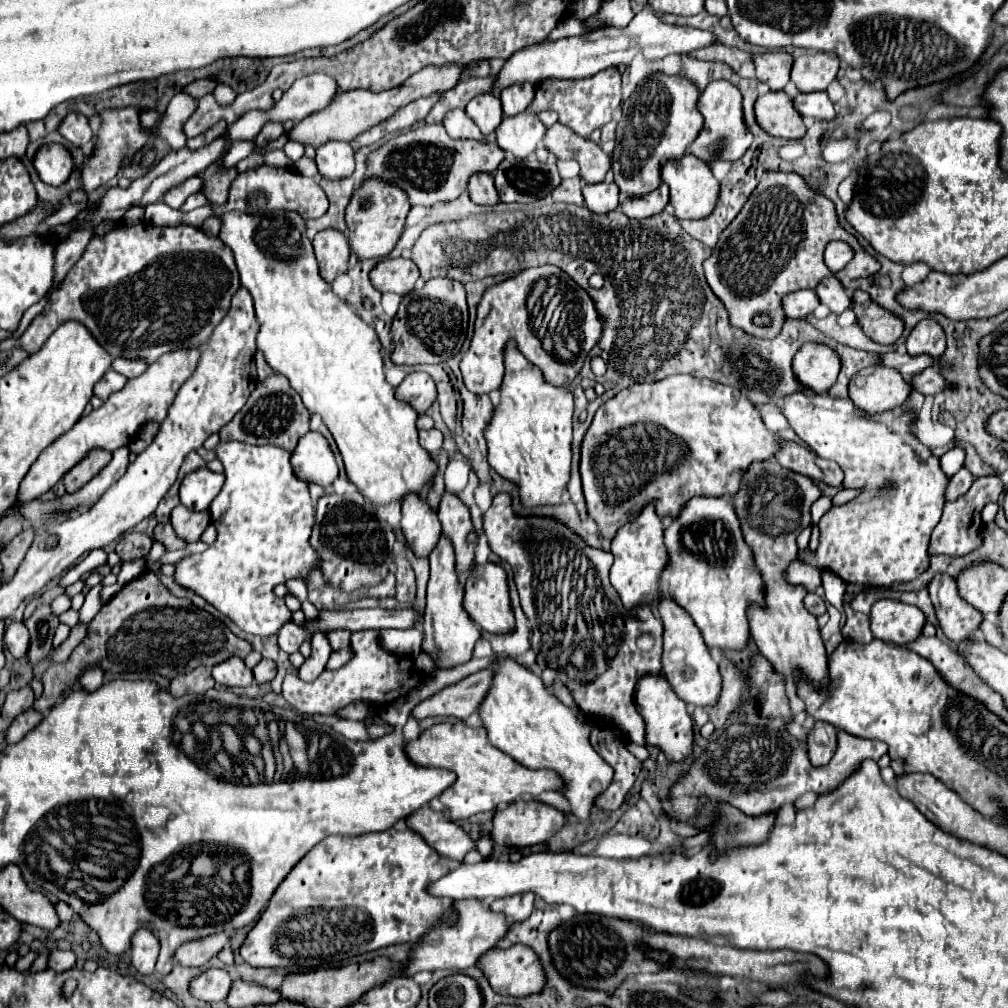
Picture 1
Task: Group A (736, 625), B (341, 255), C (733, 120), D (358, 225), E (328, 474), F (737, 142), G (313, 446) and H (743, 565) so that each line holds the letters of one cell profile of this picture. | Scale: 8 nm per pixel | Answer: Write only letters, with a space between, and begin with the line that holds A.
A H
B
C F
D
E G

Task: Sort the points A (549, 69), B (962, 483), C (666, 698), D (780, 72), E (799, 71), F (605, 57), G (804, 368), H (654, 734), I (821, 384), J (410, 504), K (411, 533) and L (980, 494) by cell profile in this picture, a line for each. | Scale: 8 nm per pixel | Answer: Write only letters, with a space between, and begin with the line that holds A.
A F
B
C H
D
E
G I
J K
L

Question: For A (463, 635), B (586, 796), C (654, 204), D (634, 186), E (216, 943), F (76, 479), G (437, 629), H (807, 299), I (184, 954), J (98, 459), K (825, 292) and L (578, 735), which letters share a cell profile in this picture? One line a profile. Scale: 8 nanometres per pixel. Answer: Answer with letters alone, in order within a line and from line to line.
A G
B L
C
D
E I
F J
H
K

